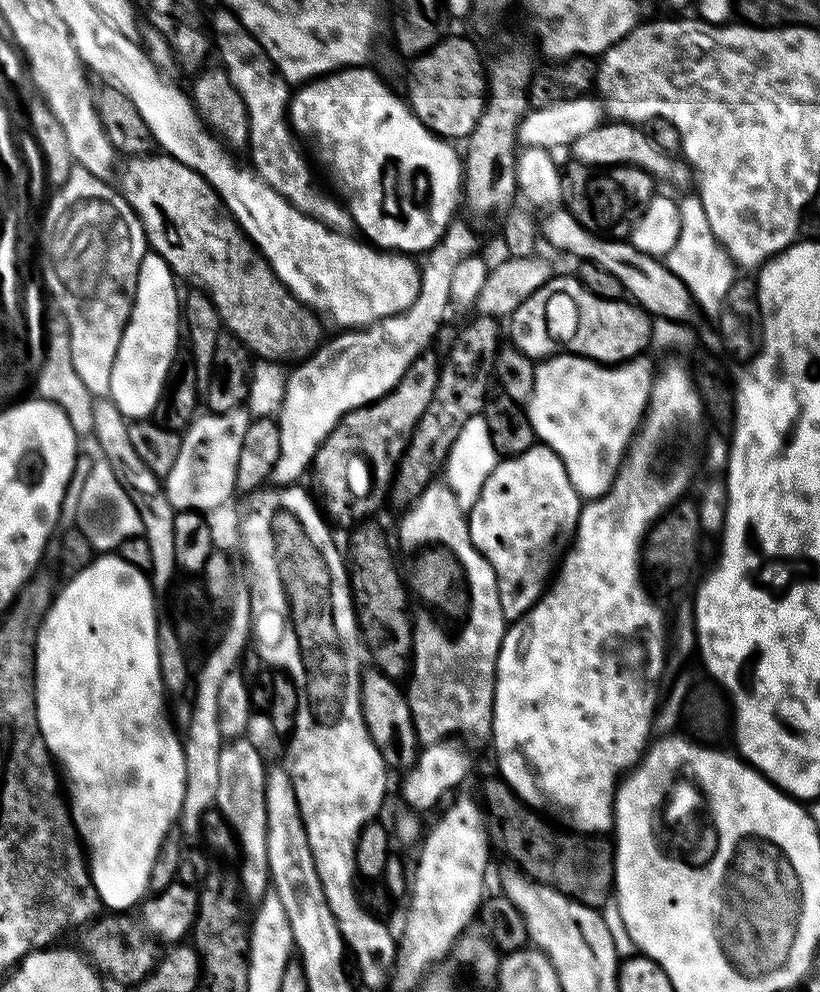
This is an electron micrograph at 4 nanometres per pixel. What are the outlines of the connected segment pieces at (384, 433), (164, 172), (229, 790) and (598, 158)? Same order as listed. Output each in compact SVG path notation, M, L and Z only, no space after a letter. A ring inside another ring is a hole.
M430 360L426 366L427 368L414 366L413 376L404 376L375 402L359 405L344 415L334 431L324 439L320 449L316 452L314 461L316 484L320 487L321 494L324 495L323 511L333 525L355 525L357 522L371 517L368 515L380 503L385 503L393 477L397 472L397 465L408 448L412 432L422 418L423 412L430 406L432 399L435 397L435 388L438 386L440 376L440 364L437 361Z
M148 154L131 161L124 172L122 195L143 226L149 247L160 254L173 275L179 279L193 277L205 290L208 298L218 311L225 329L241 342L249 353L257 352L268 360L280 360L297 352L300 358L317 351L320 340L320 324L315 311L309 310L301 301L292 296L287 286L272 272L271 266L260 252L246 239L235 220L223 211L216 212L217 201L211 186L190 166L178 162L167 154ZM164 216L172 228L172 238L165 238L162 229Z
M236 738L223 745L218 760L218 790L215 807L235 834L239 851L242 850L242 864L238 879L248 899L261 899L269 889L270 879L267 864L267 810L264 789L267 769L255 746L248 738Z
M603 122L596 129L584 134L570 145L572 152L571 159L581 164L589 166L616 166L612 164L633 164L636 168L641 168L644 172L649 172L656 180L665 180L668 184L673 184L676 188L684 188L688 183L693 183L694 175L692 168L689 167L687 161L679 155L671 156L668 152L663 152L650 137L644 133L643 127L635 124L621 122Z

